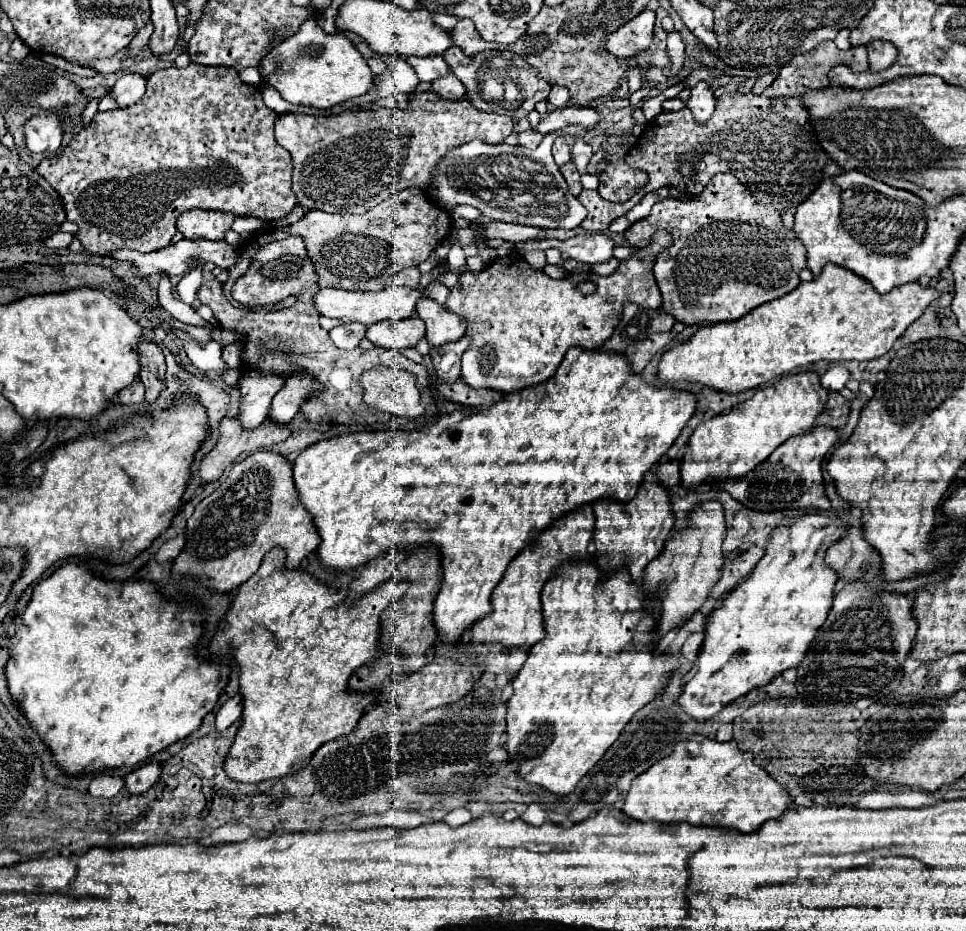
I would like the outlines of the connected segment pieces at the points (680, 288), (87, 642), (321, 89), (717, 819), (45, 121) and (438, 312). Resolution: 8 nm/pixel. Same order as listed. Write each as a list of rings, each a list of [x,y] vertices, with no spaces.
[[[731,173],[715,175],[695,201],[665,199],[657,203],[649,217],[633,223],[625,231],[625,237],[633,247],[643,249],[657,231],[667,231],[673,237],[673,243],[657,255],[653,275],[663,297],[663,311],[675,317],[679,323],[693,325],[701,321],[735,321],[747,315],[751,309],[787,295],[801,283],[799,271],[805,267],[805,247],[799,243],[793,231],[785,229],[781,211],[755,205],[753,195]]]
[[[67,563],[59,567],[51,577],[45,581],[39,581],[31,601],[21,615],[23,623],[17,629],[17,633],[9,639],[9,661],[5,665],[5,679],[7,679],[7,689],[13,697],[13,701],[19,705],[21,713],[33,727],[33,731],[43,739],[43,743],[51,751],[51,759],[55,765],[65,773],[65,775],[85,775],[89,773],[101,773],[105,769],[115,769],[115,767],[133,767],[135,763],[155,755],[157,751],[163,751],[165,747],[185,739],[193,731],[199,729],[203,717],[215,707],[221,689],[227,685],[229,669],[221,665],[209,665],[201,663],[195,657],[195,643],[201,637],[201,619],[205,617],[201,609],[183,609],[173,601],[165,601],[159,597],[155,591],[155,585],[149,581],[127,581],[127,583],[115,583],[115,581],[103,581],[87,573],[87,567]]]
[[[311,15],[295,35],[273,47],[259,63],[259,73],[265,83],[277,87],[285,101],[329,109],[335,103],[367,93],[373,83],[373,71],[353,43],[341,35],[327,35]]]
[[[701,739],[701,755],[687,757],[686,741],[680,741],[669,757],[653,763],[631,781],[623,811],[635,821],[691,823],[703,827],[723,827],[741,833],[759,829],[765,821],[777,819],[791,803],[789,793],[771,779],[767,771],[753,763],[751,753],[739,751],[735,741],[719,743]]]
[[[31,117],[25,123],[27,149],[33,153],[55,153],[61,147],[61,125],[55,117]]]
[[[421,299],[415,311],[425,321],[427,325],[425,337],[433,347],[459,341],[465,335],[465,327],[467,327],[465,319],[459,315],[453,315],[447,307],[439,305],[433,299]]]

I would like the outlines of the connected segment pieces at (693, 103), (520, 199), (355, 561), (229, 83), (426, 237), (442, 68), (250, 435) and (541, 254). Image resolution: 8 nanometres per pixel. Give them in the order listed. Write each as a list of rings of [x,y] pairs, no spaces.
[[[699,81],[695,87],[691,87],[691,97],[687,101],[687,107],[693,113],[693,119],[697,123],[707,123],[711,119],[715,109],[715,97],[705,81]]]
[[[567,125],[559,131],[551,131],[533,151],[519,147],[517,143],[487,145],[469,141],[451,151],[451,155],[447,155],[447,159],[443,159],[443,163],[437,167],[431,181],[435,199],[443,209],[453,209],[461,203],[473,205],[493,221],[521,223],[543,229],[575,229],[587,217],[587,209],[567,191],[567,183],[561,171],[555,167],[551,145],[559,135],[585,131],[587,127],[583,125]]]
[[[569,349],[565,359],[561,361],[557,373],[553,379],[525,387],[519,393],[507,393],[499,403],[491,407],[481,407],[481,409],[467,409],[467,411],[454,411],[451,414],[442,413],[435,425],[425,426],[421,431],[413,433],[401,433],[401,431],[361,431],[353,435],[343,435],[343,437],[333,437],[327,441],[319,441],[307,451],[303,451],[295,463],[293,463],[293,479],[295,479],[295,489],[299,495],[301,505],[307,509],[307,513],[313,519],[313,525],[321,537],[321,543],[317,547],[317,559],[319,563],[337,573],[345,573],[349,569],[357,569],[381,555],[385,555],[391,547],[401,547],[405,551],[413,551],[417,547],[427,547],[433,545],[441,551],[441,565],[443,565],[443,581],[439,595],[435,599],[433,607],[433,623],[437,629],[437,645],[441,643],[457,643],[463,635],[465,629],[469,629],[475,621],[483,619],[491,611],[491,593],[495,585],[501,581],[505,567],[511,563],[511,559],[523,551],[531,541],[539,537],[545,529],[549,529],[557,519],[563,515],[601,501],[601,499],[611,499],[619,503],[627,503],[629,499],[635,497],[639,483],[643,481],[645,473],[653,469],[653,465],[661,459],[661,455],[667,453],[667,449],[673,445],[685,423],[695,411],[695,397],[677,391],[677,389],[667,389],[667,387],[653,387],[647,385],[639,375],[623,363],[623,355],[607,355],[607,351],[585,351],[585,349]]]
[[[189,63],[185,69],[177,69],[177,67],[169,67],[169,69],[161,69],[155,71],[147,77],[147,91],[141,97],[139,103],[127,107],[127,109],[113,109],[113,111],[105,111],[105,113],[97,113],[91,121],[91,125],[87,129],[81,129],[71,143],[61,149],[57,155],[53,157],[45,157],[39,167],[37,173],[59,191],[59,195],[65,201],[65,213],[67,213],[67,221],[73,221],[79,225],[79,241],[83,245],[83,249],[87,249],[93,255],[111,255],[119,249],[135,249],[139,253],[151,253],[151,251],[159,251],[163,247],[169,245],[171,237],[175,235],[177,227],[175,221],[177,217],[187,211],[187,209],[209,209],[209,211],[225,211],[225,213],[233,213],[235,217],[239,215],[247,215],[247,217],[257,217],[257,219],[265,219],[265,221],[273,221],[273,219],[283,219],[285,215],[291,213],[291,209],[297,205],[295,193],[291,189],[291,157],[287,155],[287,151],[283,147],[279,147],[279,143],[273,137],[273,123],[277,119],[277,113],[271,111],[263,99],[261,99],[261,89],[255,85],[247,85],[239,79],[239,73],[231,67],[211,67],[211,65],[199,65],[199,63]]]
[[[403,189],[363,215],[331,215],[315,209],[307,211],[303,219],[289,227],[281,227],[245,241],[237,267],[229,271],[229,281],[223,283],[223,293],[233,306],[242,307],[231,297],[233,283],[247,271],[253,253],[261,245],[275,239],[284,239],[288,235],[305,237],[307,253],[311,255],[311,261],[315,263],[315,269],[321,277],[321,287],[345,291],[381,291],[381,287],[385,287],[395,273],[405,267],[417,267],[419,263],[423,263],[445,239],[445,231],[439,227],[439,215],[441,207],[431,201],[423,189]]]
[[[433,55],[431,59],[419,59],[419,57],[409,57],[407,59],[411,63],[411,67],[415,69],[419,81],[429,81],[433,83],[435,79],[443,77],[449,73],[449,65],[445,63],[445,59],[441,55]]]
[[[229,417],[219,421],[219,431],[221,435],[217,445],[203,457],[199,465],[201,483],[219,481],[225,467],[231,465],[237,457],[269,449],[291,435],[289,427],[275,427],[267,421],[261,423],[255,431],[243,431],[239,427],[239,421]]]
[[[531,251],[525,255],[525,261],[533,267],[533,269],[543,269],[547,265],[545,261],[545,251]]]

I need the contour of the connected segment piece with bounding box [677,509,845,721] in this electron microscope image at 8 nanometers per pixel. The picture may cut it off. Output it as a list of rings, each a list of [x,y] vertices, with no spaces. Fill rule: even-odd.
[[[800,510],[799,517],[781,523],[773,531],[765,557],[755,565],[751,575],[727,593],[721,605],[709,613],[703,629],[701,651],[695,661],[697,673],[683,685],[683,693],[677,699],[677,705],[695,721],[711,719],[731,701],[747,695],[751,689],[771,683],[783,671],[797,667],[803,661],[817,629],[825,623],[831,609],[837,575],[825,565],[823,557],[827,547],[841,539],[845,523],[835,517],[825,517],[820,512],[806,513],[806,510]]]

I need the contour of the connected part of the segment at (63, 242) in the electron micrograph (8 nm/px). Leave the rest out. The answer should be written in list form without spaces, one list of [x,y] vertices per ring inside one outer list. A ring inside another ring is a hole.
[[[55,233],[55,235],[51,235],[47,241],[45,241],[45,245],[47,247],[51,247],[51,249],[57,249],[57,247],[67,247],[69,243],[71,243],[71,235],[67,235],[67,233]]]

